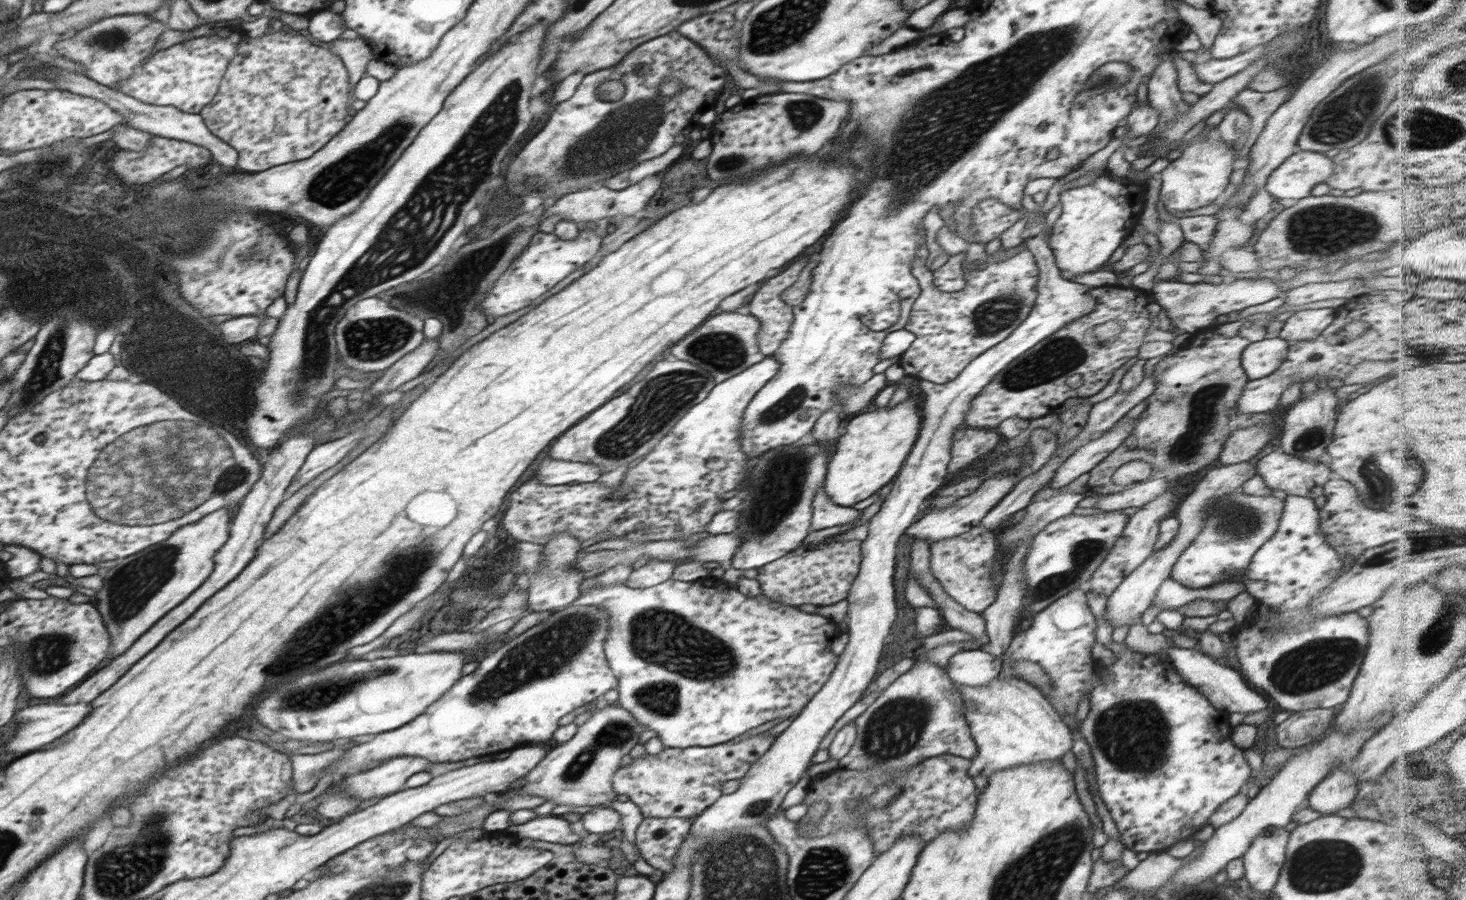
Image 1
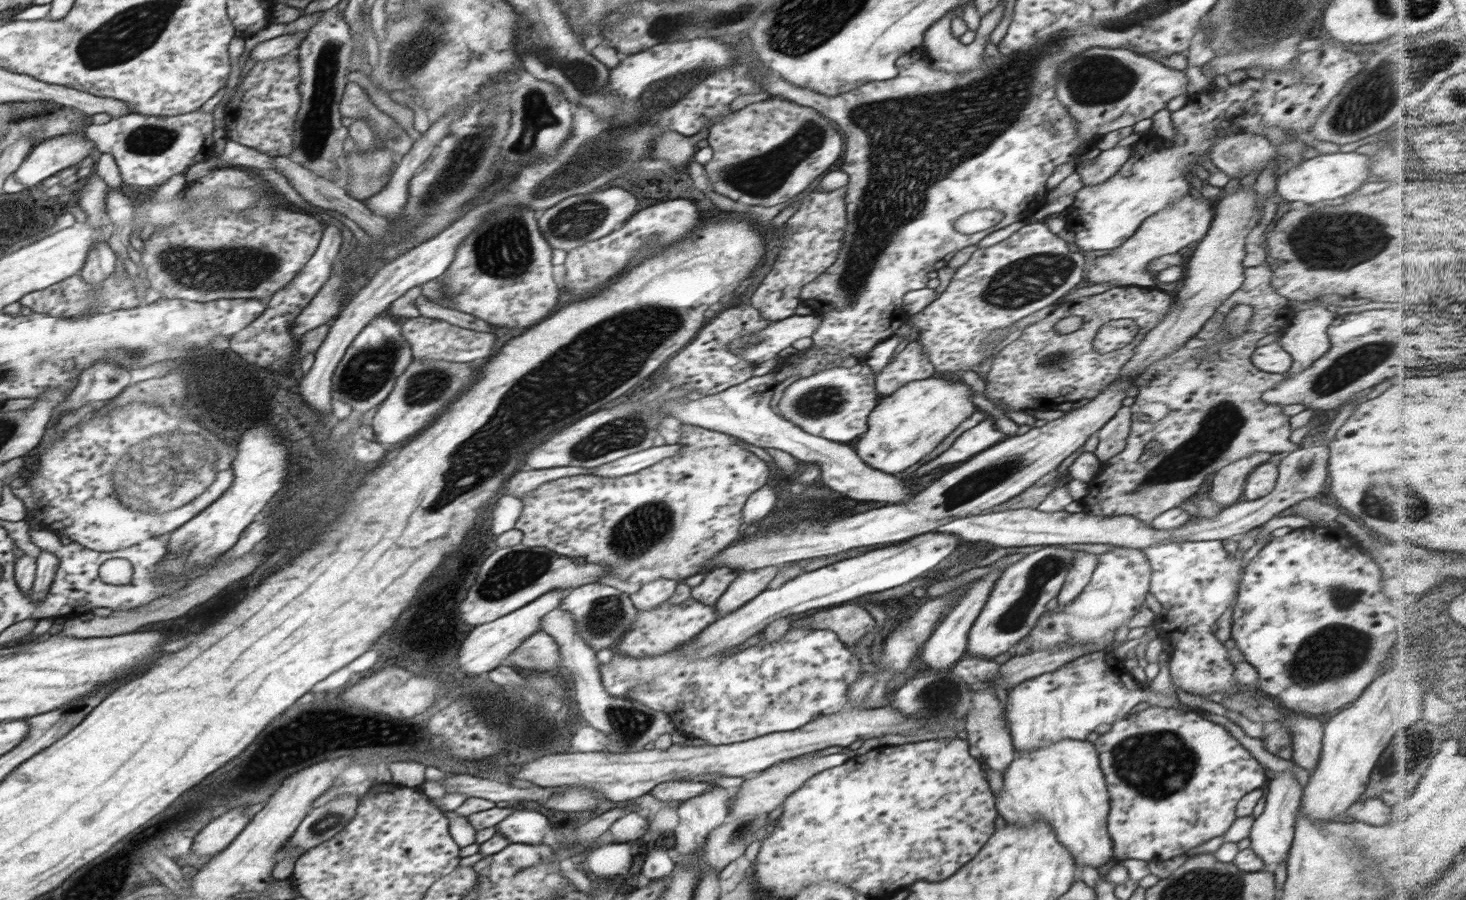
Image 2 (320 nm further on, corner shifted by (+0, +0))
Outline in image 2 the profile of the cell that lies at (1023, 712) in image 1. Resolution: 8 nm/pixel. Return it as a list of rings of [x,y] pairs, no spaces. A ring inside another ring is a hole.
[[[1062,738],[1062,740],[1054,743],[1054,745],[1048,745],[1042,747],[1042,749],[1034,749],[1034,751],[1026,751],[1026,753],[1018,753],[1015,752],[1014,761],[1012,764],[1008,765],[1008,769],[1004,769],[1004,774],[1002,774],[1003,778],[1003,787],[1000,793],[996,795],[996,810],[1000,816],[1002,816],[1007,824],[1032,824],[1035,822],[1035,819],[1045,820],[1055,832],[1056,838],[1059,840],[1060,844],[1063,844],[1072,855],[1074,862],[1076,863],[1076,867],[1079,870],[1082,867],[1092,867],[1092,868],[1100,868],[1104,867],[1104,865],[1109,864],[1110,862],[1115,861],[1113,858],[1113,840],[1108,832],[1108,819],[1110,813],[1110,802],[1108,796],[1108,787],[1107,780],[1104,780],[1104,776],[1102,770],[1099,766],[1099,756],[1098,752],[1096,752],[1096,748],[1092,743],[1087,741],[1080,740],[1072,740],[1072,738]]]

